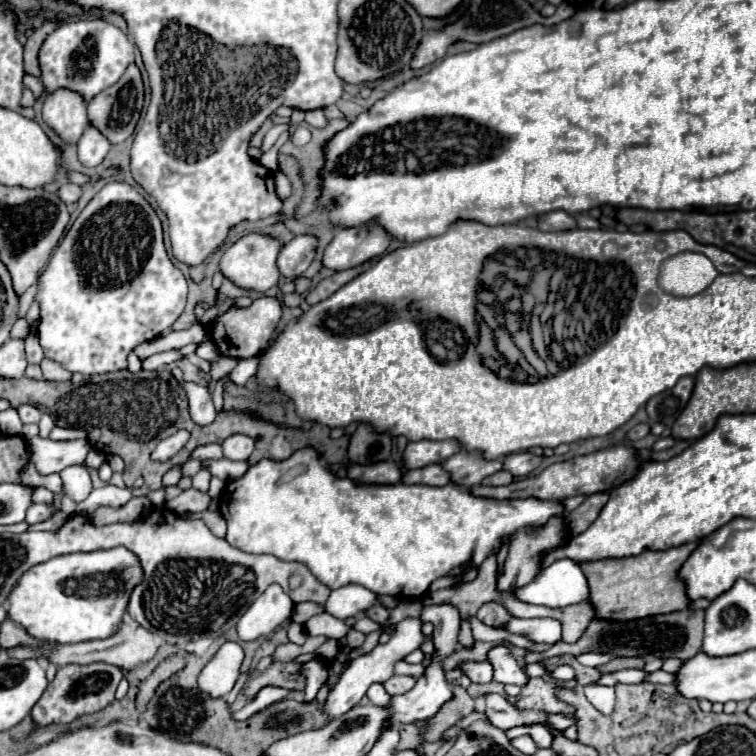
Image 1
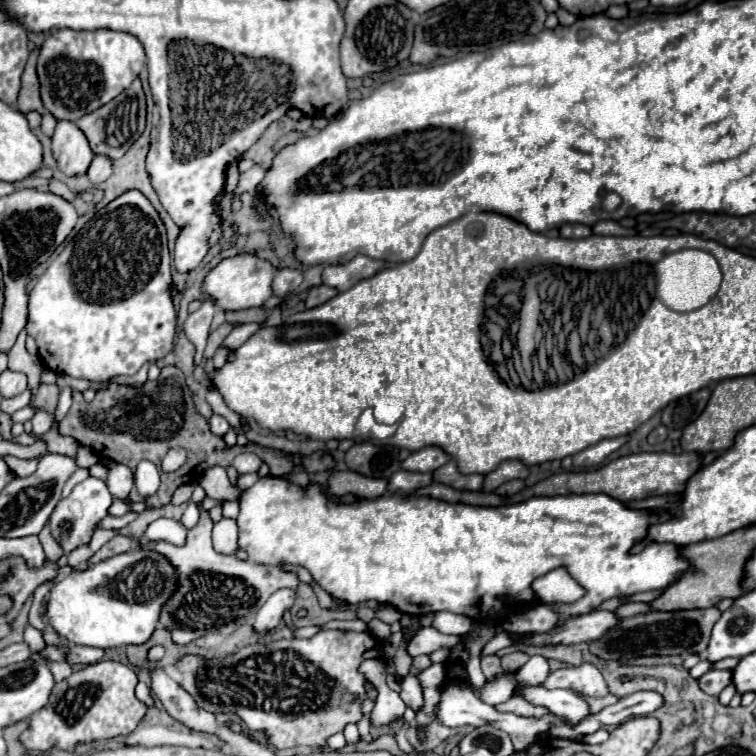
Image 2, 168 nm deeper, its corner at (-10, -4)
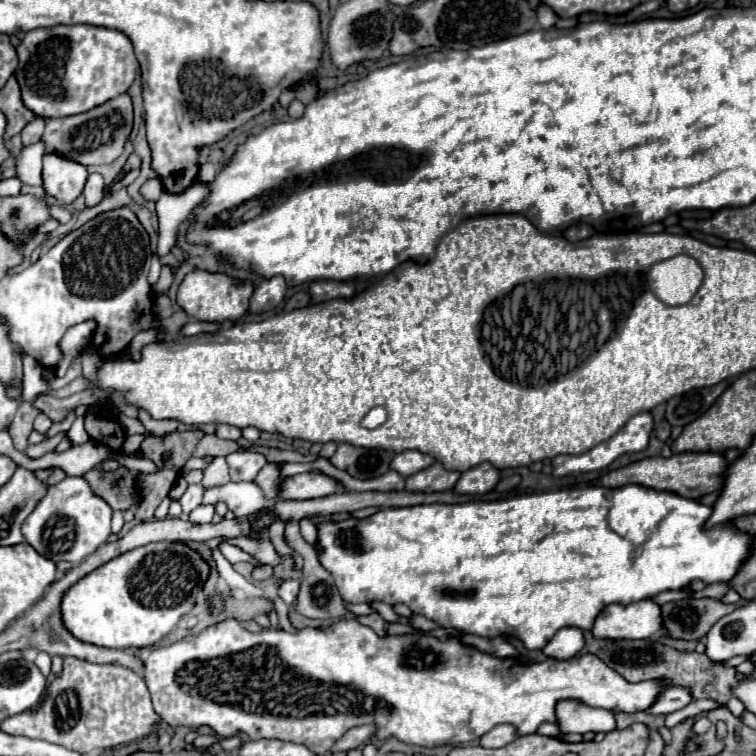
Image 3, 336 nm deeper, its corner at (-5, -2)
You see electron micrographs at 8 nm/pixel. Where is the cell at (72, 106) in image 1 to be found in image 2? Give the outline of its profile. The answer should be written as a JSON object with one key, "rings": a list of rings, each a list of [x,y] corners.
{"rings":[[[58,122],[52,136],[52,156],[66,176],[86,174],[94,160],[88,140],[74,122]]]}

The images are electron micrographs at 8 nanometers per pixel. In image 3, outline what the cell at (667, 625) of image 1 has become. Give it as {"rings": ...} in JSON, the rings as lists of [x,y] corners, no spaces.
{"rings":[[[687,598],[687,600],[681,600],[685,604],[675,604],[675,602],[669,602],[663,608],[663,628],[667,632],[667,636],[671,638],[679,638],[679,640],[701,640],[707,636],[709,628],[725,614],[733,612],[737,606],[743,604],[743,600],[739,600],[737,604],[723,604],[719,600],[713,600],[713,598]]]}

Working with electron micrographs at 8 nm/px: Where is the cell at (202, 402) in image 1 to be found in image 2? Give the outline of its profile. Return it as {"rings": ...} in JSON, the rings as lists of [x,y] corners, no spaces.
{"rings":[[[212,416],[212,418],[210,418],[210,430],[212,430],[216,436],[224,436],[224,434],[230,430],[230,424],[228,424],[226,418],[222,418],[222,416]]]}

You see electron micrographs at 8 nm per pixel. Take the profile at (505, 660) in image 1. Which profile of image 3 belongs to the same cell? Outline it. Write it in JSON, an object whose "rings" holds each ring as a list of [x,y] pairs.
{"rings":[[[559,700],[559,708],[555,708],[555,714],[559,716],[557,726],[563,734],[615,730],[613,714],[605,708],[587,708],[587,704],[571,704],[571,700]]]}

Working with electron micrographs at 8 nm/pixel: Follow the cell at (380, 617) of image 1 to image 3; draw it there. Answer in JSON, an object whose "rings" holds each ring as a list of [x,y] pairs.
{"rings":[[[289,520],[285,524],[285,536],[287,536],[289,546],[295,548],[305,560],[305,564],[303,564],[303,584],[301,584],[301,594],[299,594],[299,602],[297,602],[295,610],[301,612],[307,618],[317,618],[317,620],[339,620],[339,618],[343,618],[349,610],[347,610],[345,602],[343,602],[343,598],[339,596],[339,590],[337,590],[337,586],[333,582],[333,576],[319,564],[313,546],[307,544],[303,540],[303,536],[299,534],[299,522],[297,520]]]}

